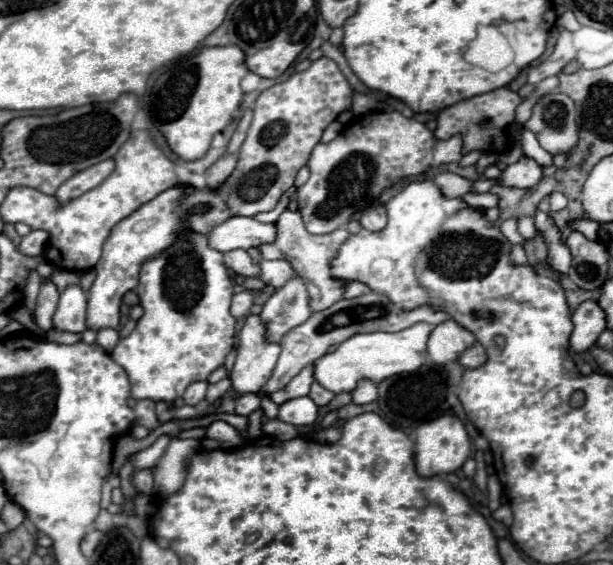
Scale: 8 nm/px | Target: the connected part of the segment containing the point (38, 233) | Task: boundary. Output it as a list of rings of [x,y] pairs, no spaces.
[[[34,229],[30,235],[22,237],[22,243],[18,247],[18,251],[22,251],[22,255],[30,255],[30,257],[40,257],[46,249],[48,243],[48,233],[42,229]]]

